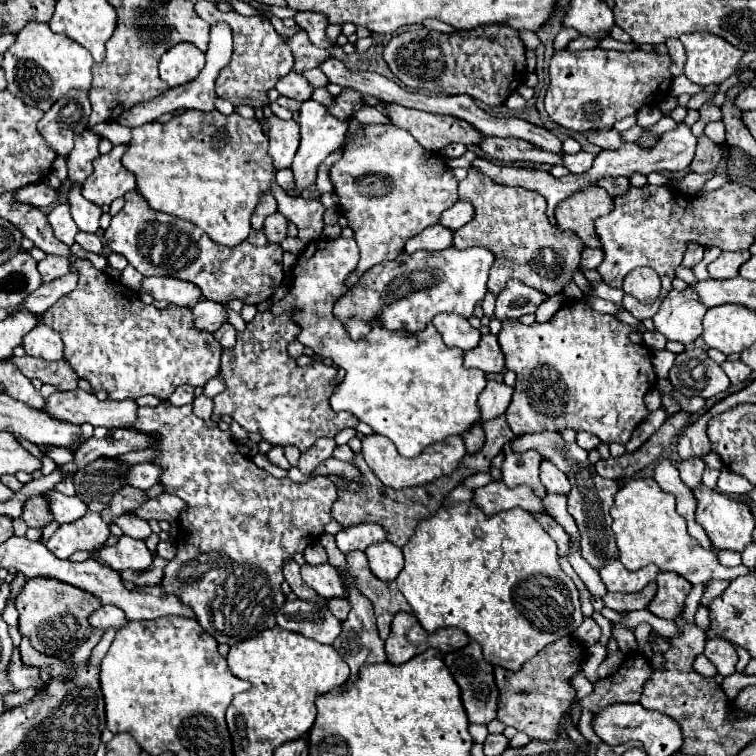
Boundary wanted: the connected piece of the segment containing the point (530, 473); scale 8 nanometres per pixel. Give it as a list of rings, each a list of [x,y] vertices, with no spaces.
[[[528,450],[524,454],[506,452],[506,460],[502,464],[502,482],[508,488],[526,484],[540,498],[544,498],[546,490],[544,490],[544,484],[538,478],[538,466],[540,466],[540,462],[542,462],[542,458],[540,458],[540,454],[536,454],[536,450]]]

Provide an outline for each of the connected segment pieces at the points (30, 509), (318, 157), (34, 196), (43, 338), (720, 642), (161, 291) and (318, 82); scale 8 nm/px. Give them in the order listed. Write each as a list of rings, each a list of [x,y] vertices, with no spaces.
[[[44,494],[34,496],[34,498],[30,498],[30,500],[24,504],[22,518],[24,518],[24,522],[26,522],[30,528],[42,528],[42,526],[46,526],[46,524],[52,522],[52,514],[50,514],[50,510],[48,510],[48,502],[46,502]]]
[[[306,100],[300,108],[300,148],[294,156],[294,164],[292,164],[292,172],[294,172],[294,182],[300,190],[308,188],[310,184],[314,184],[316,180],[316,170],[320,166],[320,162],[334,150],[342,148],[344,144],[344,134],[348,130],[348,122],[340,122],[338,118],[332,118],[332,114],[328,114],[328,108],[320,102],[314,100]]]
[[[38,182],[38,184],[24,186],[24,188],[16,190],[14,198],[18,202],[24,202],[24,204],[30,204],[36,208],[44,208],[44,206],[54,204],[60,198],[60,190],[54,190],[54,188],[46,186],[44,182]]]
[[[42,322],[24,336],[22,346],[24,346],[28,356],[44,358],[48,362],[60,360],[62,358],[62,348],[64,348],[60,334],[56,330],[52,330],[52,328],[48,328]]]
[[[718,636],[708,638],[704,654],[716,666],[718,674],[722,674],[722,676],[734,674],[734,666],[738,662],[738,652],[736,652],[734,644],[730,644],[728,640],[718,638]]]
[[[144,278],[140,292],[150,294],[154,300],[166,300],[188,308],[192,308],[200,298],[200,290],[194,284],[176,278]]]
[[[314,68],[314,70],[306,70],[306,72],[302,72],[302,76],[314,86],[314,88],[324,88],[324,86],[328,86],[330,82],[328,82],[328,78],[326,78],[326,74],[322,74],[322,70],[320,68]]]

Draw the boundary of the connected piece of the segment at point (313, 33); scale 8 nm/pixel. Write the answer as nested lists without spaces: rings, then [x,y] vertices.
[[[298,12],[298,14],[296,14],[296,24],[308,32],[310,42],[316,44],[318,48],[330,48],[330,46],[332,46],[330,40],[328,40],[328,36],[326,36],[328,20],[324,18],[324,14]]]

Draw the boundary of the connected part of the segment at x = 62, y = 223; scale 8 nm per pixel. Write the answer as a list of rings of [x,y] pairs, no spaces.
[[[58,204],[50,214],[48,214],[48,224],[54,230],[54,236],[64,242],[66,246],[74,244],[74,236],[78,232],[76,222],[72,222],[70,206],[68,204]]]

